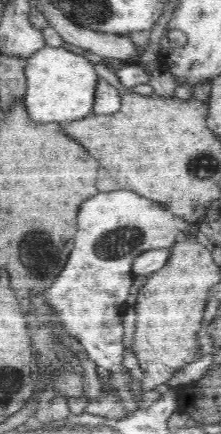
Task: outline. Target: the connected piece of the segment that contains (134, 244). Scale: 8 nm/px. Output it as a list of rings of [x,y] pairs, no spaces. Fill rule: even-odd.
[[[123,189],[97,193],[95,197],[83,201],[77,215],[77,225],[79,229],[75,233],[69,261],[55,283],[45,291],[45,299],[55,309],[62,324],[65,323],[63,326],[67,333],[77,338],[86,349],[88,357],[97,366],[109,370],[106,388],[119,394],[124,411],[130,416],[139,404],[127,384],[130,378],[124,371],[122,339],[126,302],[136,276],[132,272],[133,262],[147,251],[170,248],[179,233],[195,234],[198,225],[188,224],[181,216],[163,209],[155,201]]]

